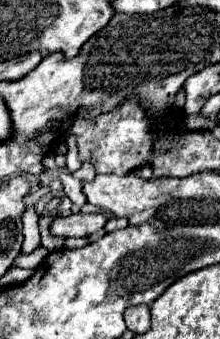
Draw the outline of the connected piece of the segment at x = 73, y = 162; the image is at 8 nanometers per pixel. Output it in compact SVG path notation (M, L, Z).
M74 136L67 137L67 144L69 144L69 152L66 154L67 170L75 172L81 168L81 160L77 158L77 144Z

